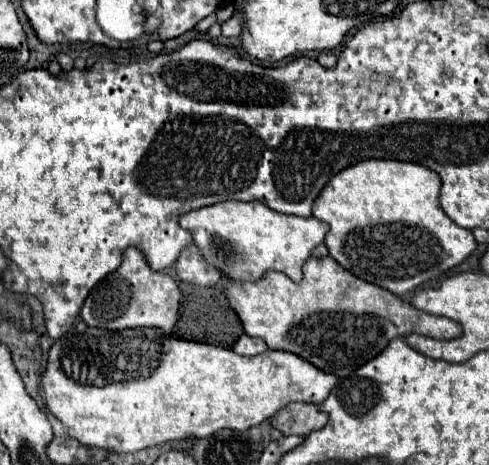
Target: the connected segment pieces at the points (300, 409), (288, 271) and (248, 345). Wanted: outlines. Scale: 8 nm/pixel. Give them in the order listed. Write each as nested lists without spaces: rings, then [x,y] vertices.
[[[292,402],[270,420],[284,436],[308,436],[314,430],[320,430],[328,422],[328,414],[318,410],[316,404]]]
[[[220,202],[180,216],[180,226],[188,228],[202,258],[218,268],[224,278],[236,282],[258,282],[268,272],[284,272],[294,282],[302,280],[302,266],[312,250],[328,234],[324,222],[272,212],[260,202]]]
[[[242,336],[236,344],[234,344],[234,350],[238,354],[244,354],[244,356],[256,356],[256,354],[262,354],[266,350],[266,344],[260,340],[260,338],[252,338],[252,336]]]

